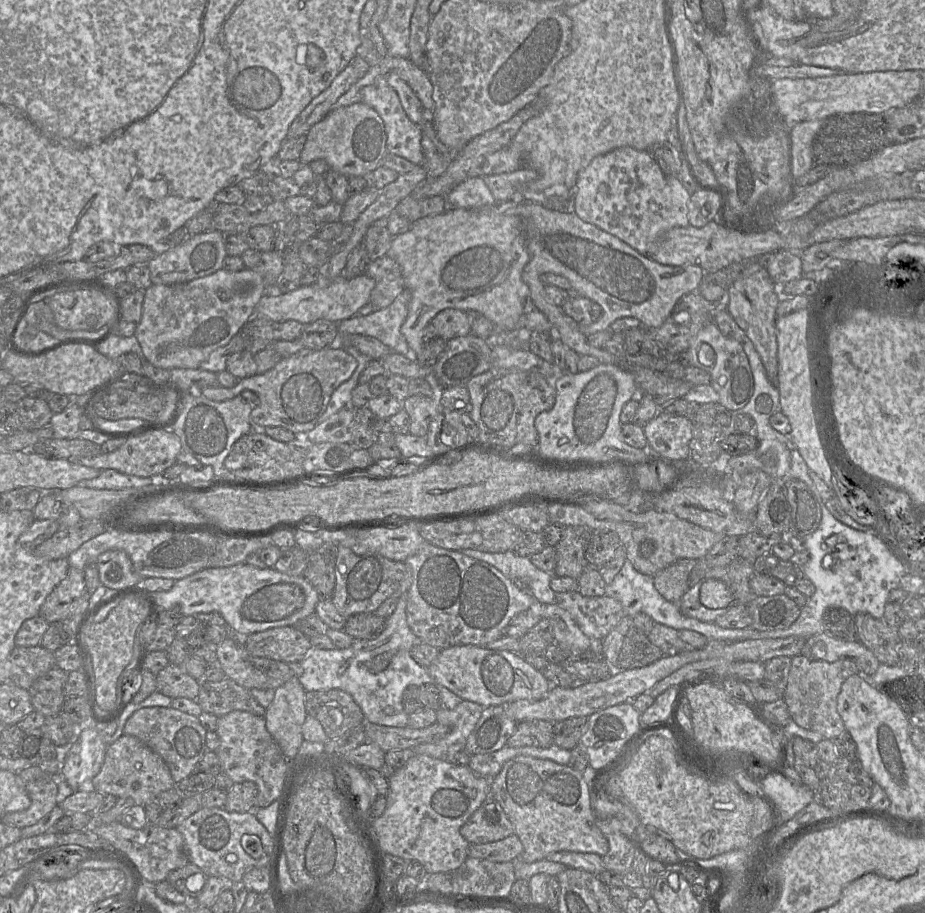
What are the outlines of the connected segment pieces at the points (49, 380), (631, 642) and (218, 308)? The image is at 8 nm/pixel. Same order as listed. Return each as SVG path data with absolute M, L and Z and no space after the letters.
M81 344L65 345L38 356L28 356L10 347L2 357L2 368L12 375L15 382L39 385L53 394L67 396L80 396L96 389L117 372L116 360L101 354L97 348Z
M631 625L624 636L617 660L617 670L629 670L647 666L663 656L659 647L647 635Z
M247 268L237 272L220 269L186 283L152 284L144 291L141 320L134 336L144 357L156 367L199 368L211 352L241 331L266 292L262 277Z

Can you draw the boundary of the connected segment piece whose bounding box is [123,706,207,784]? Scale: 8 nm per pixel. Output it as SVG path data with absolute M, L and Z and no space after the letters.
M153 706L136 710L126 721L123 734L136 737L157 753L168 766L172 779L176 784L190 775L206 752L206 732L197 716L187 714L173 707Z

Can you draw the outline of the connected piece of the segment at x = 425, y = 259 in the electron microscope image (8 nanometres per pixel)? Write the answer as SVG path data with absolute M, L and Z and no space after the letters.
M518 198L505 202L496 202L493 206L484 209L465 209L448 207L443 213L433 216L421 218L412 223L411 228L396 237L391 242L390 249L387 253L394 261L396 261L402 270L405 289L411 293L411 301L407 318L401 326L401 333L404 336L408 347L411 350L411 356L417 357L423 351L423 330L431 323L432 319L445 309L458 309L462 311L477 311L488 318L495 326L496 331L513 331L521 322L521 316L526 312L529 306L529 288L522 279L522 272L529 261L529 253L526 247L526 238L523 222L518 215Z

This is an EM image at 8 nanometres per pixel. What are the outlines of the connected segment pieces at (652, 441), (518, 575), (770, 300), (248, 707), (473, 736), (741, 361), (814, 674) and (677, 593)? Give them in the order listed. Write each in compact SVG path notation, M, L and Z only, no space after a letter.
M660 411L644 425L644 434L648 449L654 458L661 458L673 463L689 462L689 443L693 437L693 421Z
M464 549L462 553L484 561L511 579L516 585L527 589L536 605L556 603L555 592L550 587L551 573L538 569L530 560L514 551L490 553L479 549Z
M751 261L742 274L725 290L725 308L752 341L760 355L768 379L775 386L778 374L776 309L781 299L780 288L773 282L767 269L757 261Z
M224 678L214 682L199 682L196 701L202 711L220 717L234 710L242 710L264 717L266 709L254 699L249 689L233 680Z
M491 706L484 711L466 741L464 751L469 755L488 754L503 748L513 735L517 722L505 712L505 706Z
M711 321L696 334L688 351L690 365L710 373L710 384L718 393L721 405L732 412L743 408L749 402L754 389L754 379L742 343L724 336L715 322Z
M802 654L792 657L788 682L783 693L792 720L804 729L820 733L826 739L836 739L845 731L843 720L837 711L837 697L843 682L859 673L858 666L851 660L827 662L811 660Z
M681 559L658 572L654 585L668 601L679 603L688 589L689 576L697 563L697 559Z

